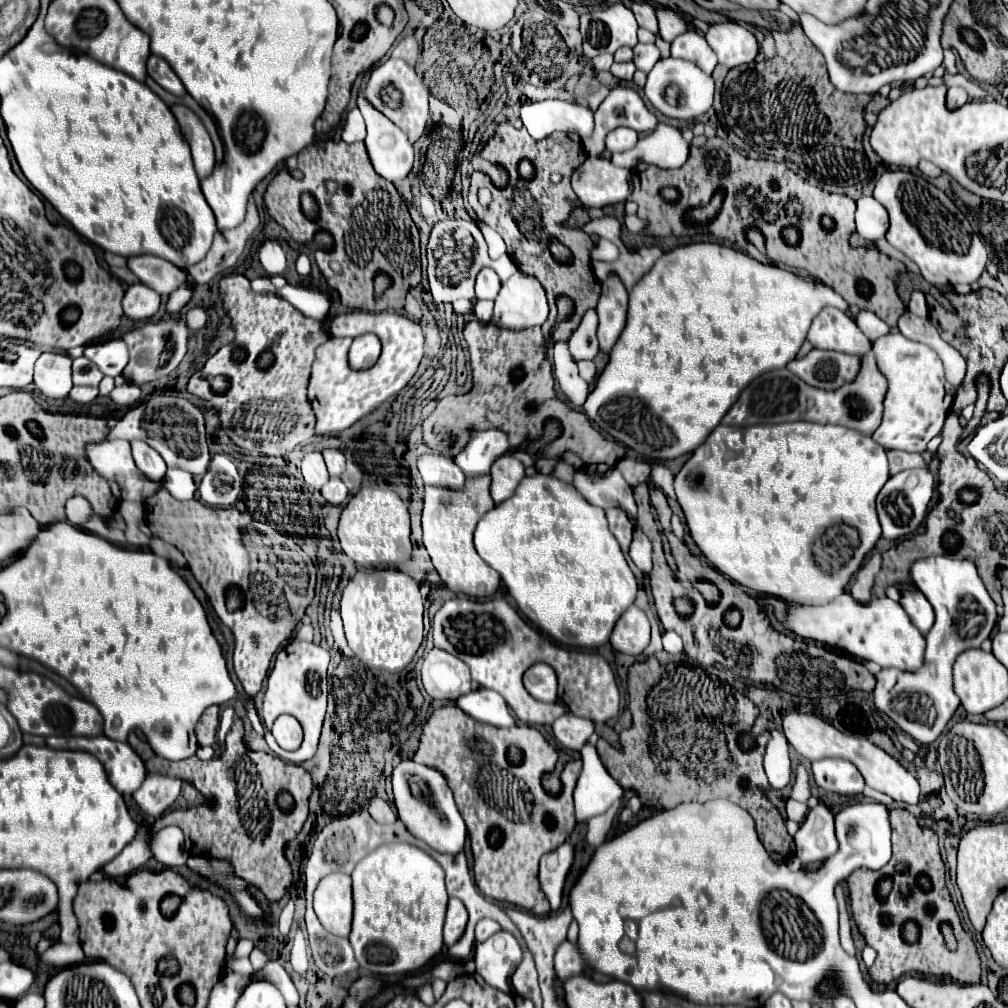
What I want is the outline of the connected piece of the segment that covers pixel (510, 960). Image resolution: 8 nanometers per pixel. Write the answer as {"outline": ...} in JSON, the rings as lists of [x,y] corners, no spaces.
{"outline":[[[499,930],[483,944],[477,944],[473,960],[477,974],[481,974],[487,984],[515,996],[511,976],[523,960],[523,948],[511,932]]]}

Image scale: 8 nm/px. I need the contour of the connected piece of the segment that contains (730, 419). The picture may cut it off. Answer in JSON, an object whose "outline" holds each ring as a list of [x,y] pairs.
{"outline":[[[871,352],[863,356],[863,366],[857,380],[851,384],[843,384],[841,388],[831,392],[825,392],[815,386],[807,386],[801,378],[791,374],[787,368],[771,370],[759,376],[757,380],[753,380],[741,392],[741,398],[725,414],[721,424],[749,426],[749,424],[781,424],[781,422],[809,420],[817,424],[839,424],[863,434],[873,434],[881,422],[885,392],[887,392],[887,380],[877,370],[875,356]]]}

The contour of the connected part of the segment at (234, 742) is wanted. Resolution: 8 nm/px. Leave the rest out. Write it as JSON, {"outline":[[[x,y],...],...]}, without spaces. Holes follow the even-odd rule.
{"outline":[[[239,716],[227,734],[227,750],[209,762],[199,758],[165,762],[153,754],[141,736],[133,736],[129,744],[145,762],[147,772],[163,772],[163,768],[173,768],[177,770],[177,776],[195,784],[195,788],[205,796],[205,802],[195,808],[179,812],[173,810],[157,818],[153,824],[157,830],[175,824],[191,842],[193,854],[231,858],[237,874],[257,886],[269,898],[269,902],[277,902],[289,892],[293,874],[291,864],[285,858],[285,846],[301,832],[309,812],[311,776],[305,768],[287,764],[273,754],[249,750],[243,742],[243,722]],[[281,790],[287,790],[295,800],[293,808],[287,812],[277,806],[277,794]]]}

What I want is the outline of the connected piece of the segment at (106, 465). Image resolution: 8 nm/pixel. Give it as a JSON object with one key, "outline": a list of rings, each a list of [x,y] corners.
{"outline":[[[103,440],[103,442],[91,442],[85,446],[85,454],[89,464],[101,474],[105,480],[113,480],[119,484],[121,494],[125,492],[125,500],[141,502],[143,488],[147,478],[139,472],[139,468],[133,462],[131,446],[125,440]]]}

